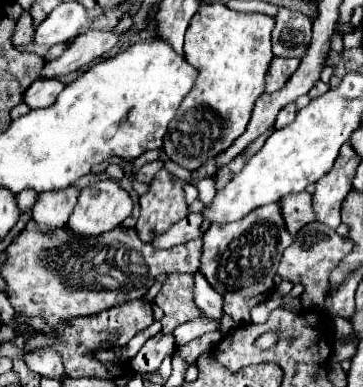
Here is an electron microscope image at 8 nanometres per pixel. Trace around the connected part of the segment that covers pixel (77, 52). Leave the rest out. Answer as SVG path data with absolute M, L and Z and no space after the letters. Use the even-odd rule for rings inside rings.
M89 29L87 33L81 33L79 37L75 37L71 47L59 59L49 61L45 65L41 77L63 77L63 75L67 75L71 71L83 69L85 65L89 65L97 57L103 57L115 45L119 45L121 37L127 39L129 33L119 35L115 31L95 31L95 29Z

